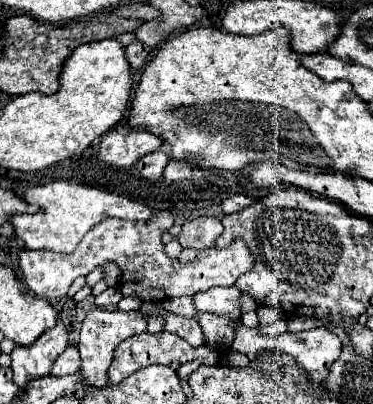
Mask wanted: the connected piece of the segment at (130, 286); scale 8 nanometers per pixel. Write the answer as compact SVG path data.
M154 211L152 219L146 221L124 221L116 217L108 217L92 227L80 245L72 253L54 253L44 249L24 249L18 255L20 273L26 285L44 299L64 297L72 281L80 275L88 275L92 269L102 265L104 261L116 261L122 269L122 295L136 295L140 301L164 301L180 295L194 295L196 291L206 291L212 287L232 287L240 273L246 273L252 267L254 259L248 247L242 241L234 241L224 249L204 249L198 251L192 263L182 263L178 259L170 259L164 253L162 233L174 225L174 215L170 211Z

